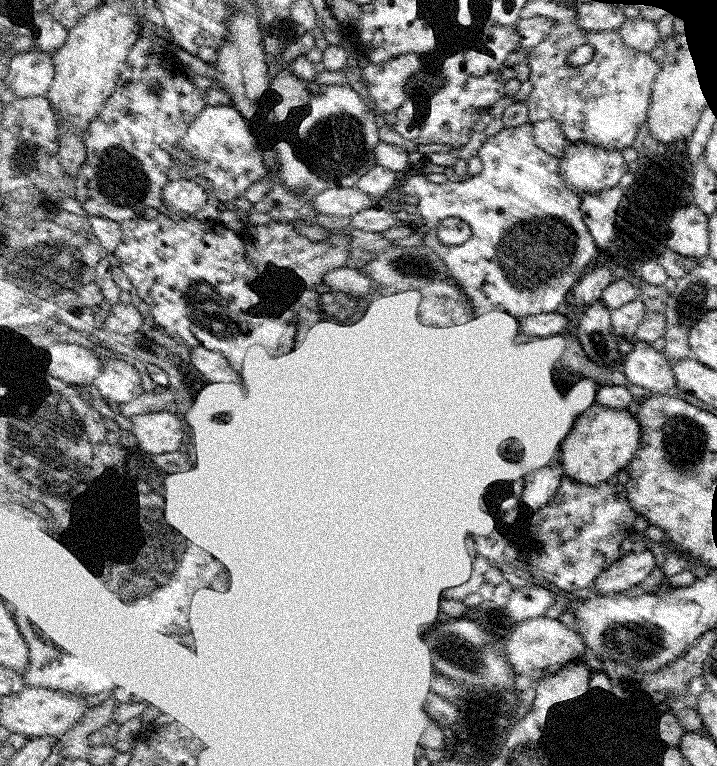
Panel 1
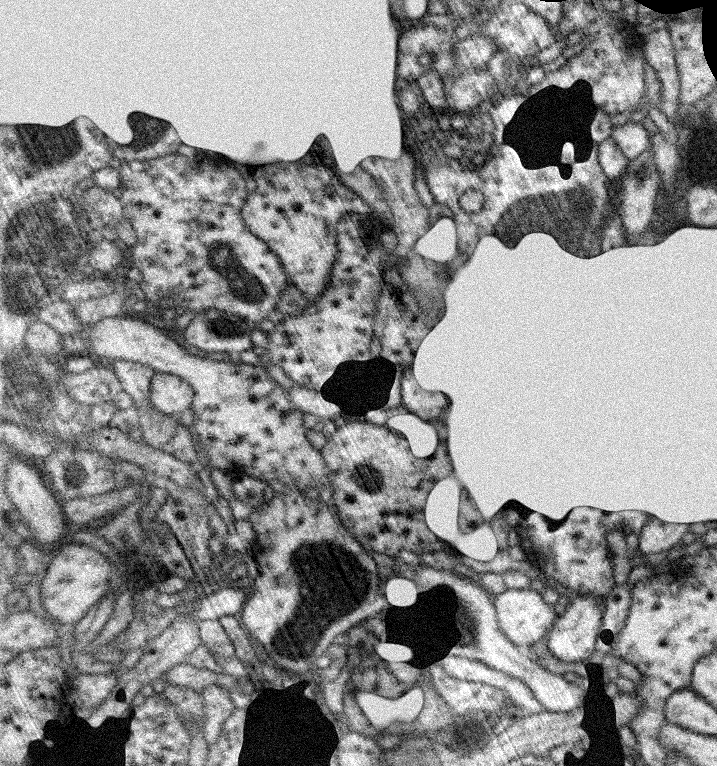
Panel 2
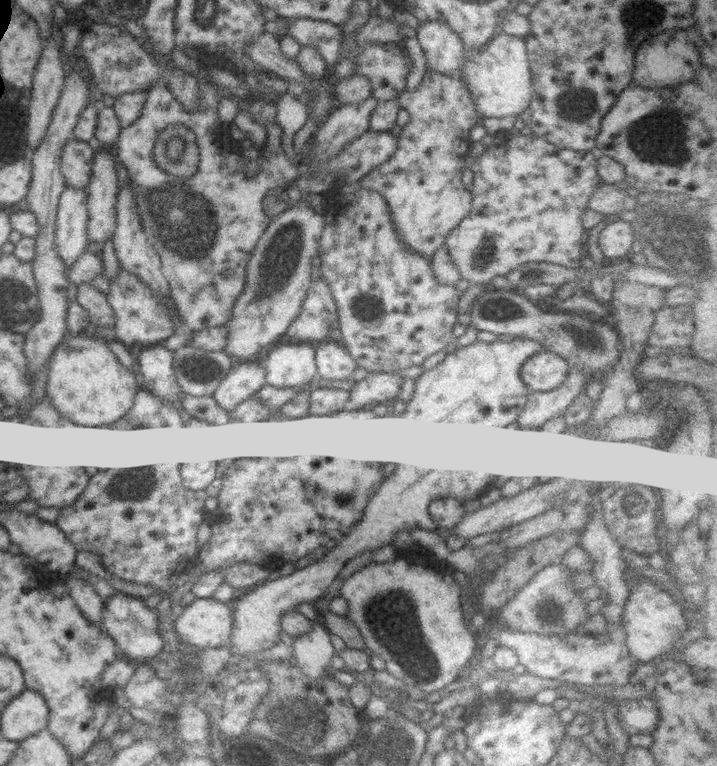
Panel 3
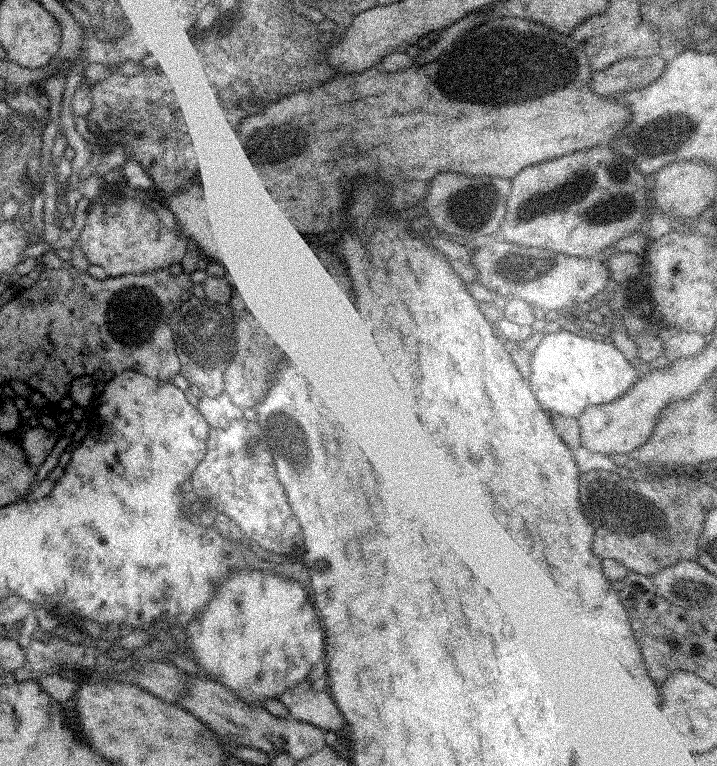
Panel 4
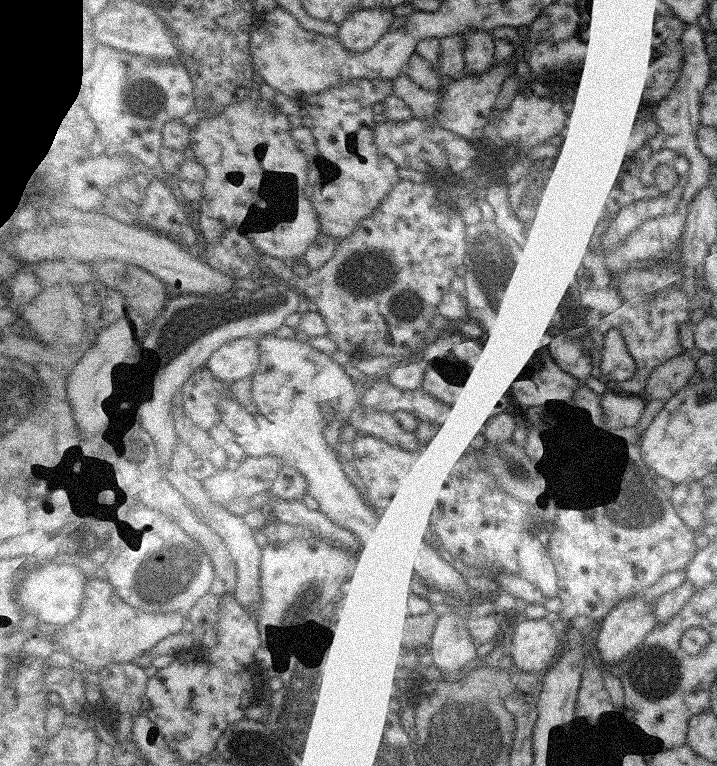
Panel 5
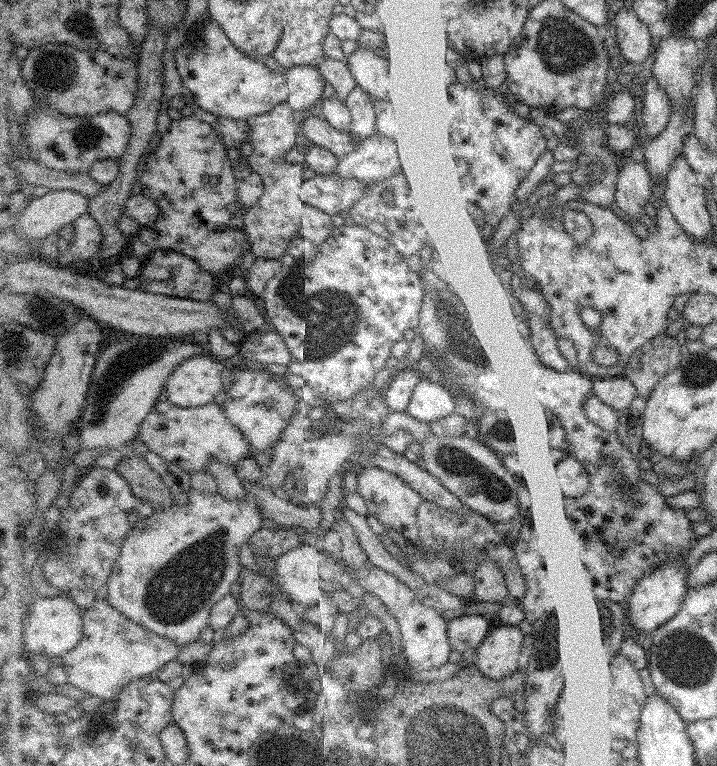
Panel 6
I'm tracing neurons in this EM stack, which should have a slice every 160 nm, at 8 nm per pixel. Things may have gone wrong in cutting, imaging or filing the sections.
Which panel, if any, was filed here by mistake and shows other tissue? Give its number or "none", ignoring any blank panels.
4

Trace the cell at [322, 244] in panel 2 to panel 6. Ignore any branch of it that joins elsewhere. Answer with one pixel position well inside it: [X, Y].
[292, 192]

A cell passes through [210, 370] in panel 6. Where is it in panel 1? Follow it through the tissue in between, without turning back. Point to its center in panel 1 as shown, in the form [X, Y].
[162, 432]

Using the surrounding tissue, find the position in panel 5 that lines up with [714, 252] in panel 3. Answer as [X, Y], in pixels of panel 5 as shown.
[73, 221]

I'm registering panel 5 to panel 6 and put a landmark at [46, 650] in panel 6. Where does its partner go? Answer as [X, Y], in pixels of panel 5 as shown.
[34, 624]

